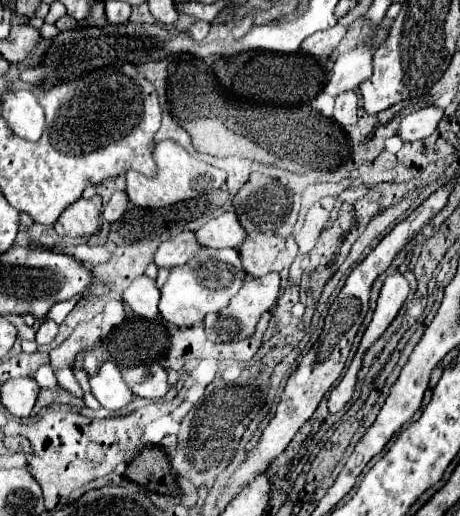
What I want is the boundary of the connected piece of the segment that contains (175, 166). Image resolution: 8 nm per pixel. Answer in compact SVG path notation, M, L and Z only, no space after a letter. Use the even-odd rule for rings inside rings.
M166 139L160 141L154 149L154 159L158 163L158 175L148 179L142 173L136 171L128 171L126 175L126 193L130 197L130 201L138 207L150 207L150 209L158 209L158 207L168 207L174 205L178 201L186 201L186 199L194 199L202 193L210 193L216 191L224 181L226 181L226 171L216 169L200 159L196 159L194 155L190 155L184 147L180 147L176 141Z

